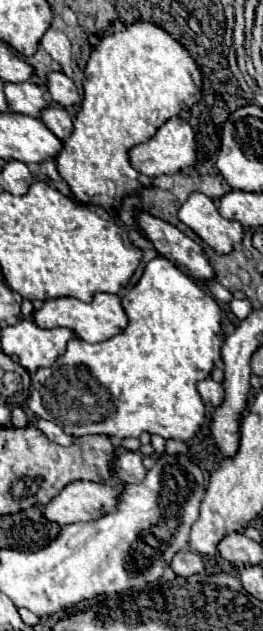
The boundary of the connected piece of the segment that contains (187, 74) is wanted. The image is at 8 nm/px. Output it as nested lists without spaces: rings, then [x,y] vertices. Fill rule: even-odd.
[[[134,21],[124,31],[104,37],[90,53],[84,69],[84,96],[82,109],[74,119],[74,131],[64,141],[62,151],[56,157],[56,167],[62,179],[70,185],[74,197],[80,203],[94,203],[110,209],[118,207],[120,199],[140,189],[138,171],[128,161],[128,149],[148,141],[162,123],[176,117],[180,111],[190,109],[202,97],[202,73],[192,55],[172,35],[166,35],[156,23]]]

